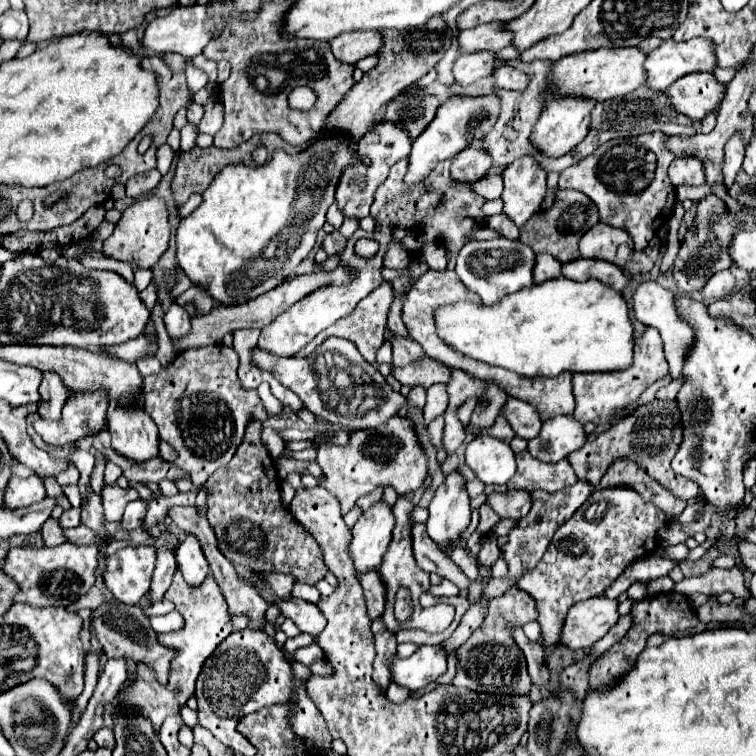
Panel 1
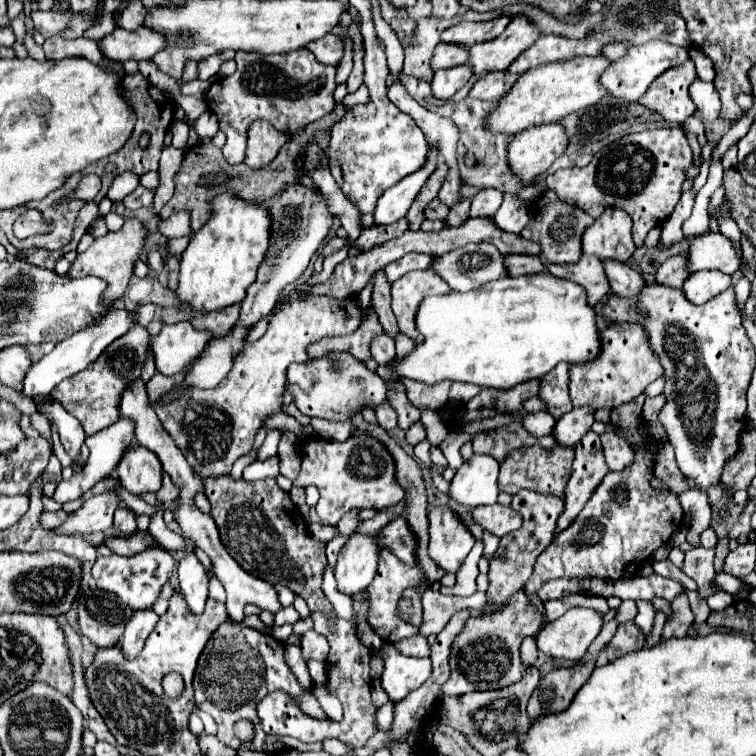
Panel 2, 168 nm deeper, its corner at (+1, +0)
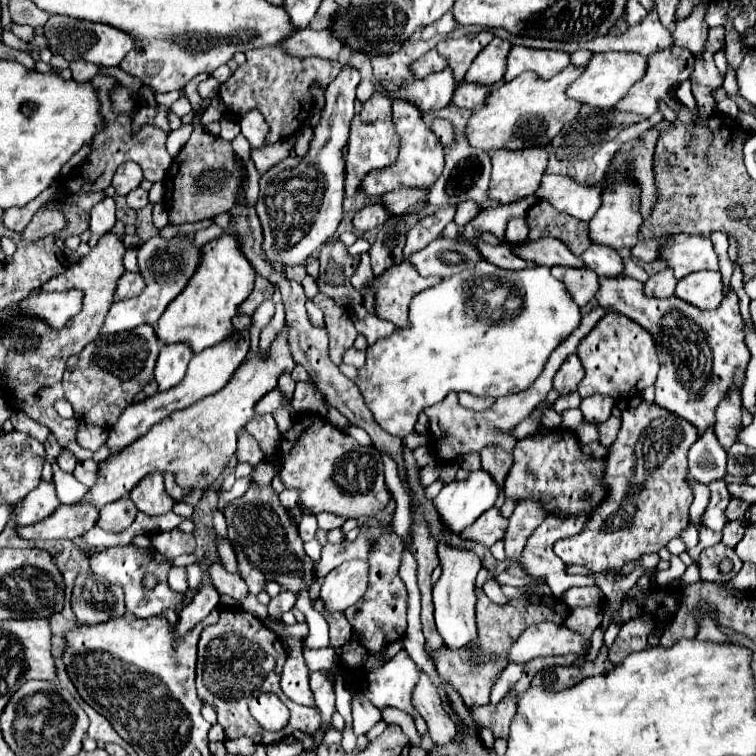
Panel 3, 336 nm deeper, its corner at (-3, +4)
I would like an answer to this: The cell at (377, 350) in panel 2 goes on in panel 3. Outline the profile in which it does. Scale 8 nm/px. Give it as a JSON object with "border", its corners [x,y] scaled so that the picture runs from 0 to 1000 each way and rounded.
{"border":[[[480,402],[467,405],[464,421],[467,421],[467,426],[470,426],[472,439],[485,447],[488,458],[496,455],[501,447],[515,444],[517,439],[522,439],[522,431],[520,431],[515,423],[501,423],[499,418],[488,415],[488,413],[480,407]]]}

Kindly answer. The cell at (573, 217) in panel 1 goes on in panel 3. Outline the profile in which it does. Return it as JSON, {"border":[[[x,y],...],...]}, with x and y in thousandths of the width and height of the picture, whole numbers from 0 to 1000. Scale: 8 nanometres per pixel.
{"border":[[[713,265],[700,275],[697,296],[700,296],[700,317],[734,312],[761,339],[769,339],[782,325],[776,294],[761,291],[758,286],[750,286],[750,280],[739,280],[737,275],[729,275],[724,265]]]}

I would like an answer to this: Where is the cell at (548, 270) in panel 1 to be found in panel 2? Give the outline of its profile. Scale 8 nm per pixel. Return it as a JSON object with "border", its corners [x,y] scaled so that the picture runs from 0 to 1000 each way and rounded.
{"border":[[[668,339],[665,352],[671,365],[694,365],[724,357],[724,352],[716,347],[713,339]]]}

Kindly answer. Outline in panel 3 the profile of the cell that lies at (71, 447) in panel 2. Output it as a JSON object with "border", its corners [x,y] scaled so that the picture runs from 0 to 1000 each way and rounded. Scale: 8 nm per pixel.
{"border":[[[104,561],[102,571],[99,571],[99,582],[104,590],[126,598],[128,593],[134,593],[139,587],[142,579],[142,569],[131,566],[131,563],[118,563],[118,561]]]}

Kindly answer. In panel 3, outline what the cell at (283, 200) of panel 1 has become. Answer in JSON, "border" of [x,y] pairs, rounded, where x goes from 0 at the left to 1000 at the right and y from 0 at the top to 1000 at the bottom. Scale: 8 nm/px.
{"border":[[[303,307],[290,315],[276,317],[269,325],[269,339],[261,360],[247,373],[247,381],[221,405],[216,418],[208,426],[208,444],[218,455],[245,452],[255,466],[266,466],[292,450],[298,450],[308,439],[306,421],[313,415],[313,405],[332,389],[337,370],[337,357],[321,331],[316,328],[316,317]]]}

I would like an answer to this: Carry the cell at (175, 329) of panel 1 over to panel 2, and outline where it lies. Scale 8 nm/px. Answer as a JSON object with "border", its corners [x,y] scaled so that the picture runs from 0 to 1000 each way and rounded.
{"border":[[[253,429],[216,431],[210,444],[200,450],[208,492],[216,497],[237,495],[253,476],[258,476],[271,455],[279,450],[276,437],[261,437]]]}

